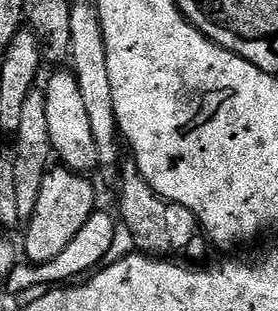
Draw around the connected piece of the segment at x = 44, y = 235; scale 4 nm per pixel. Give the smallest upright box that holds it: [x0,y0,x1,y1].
[23,165,98,264]

